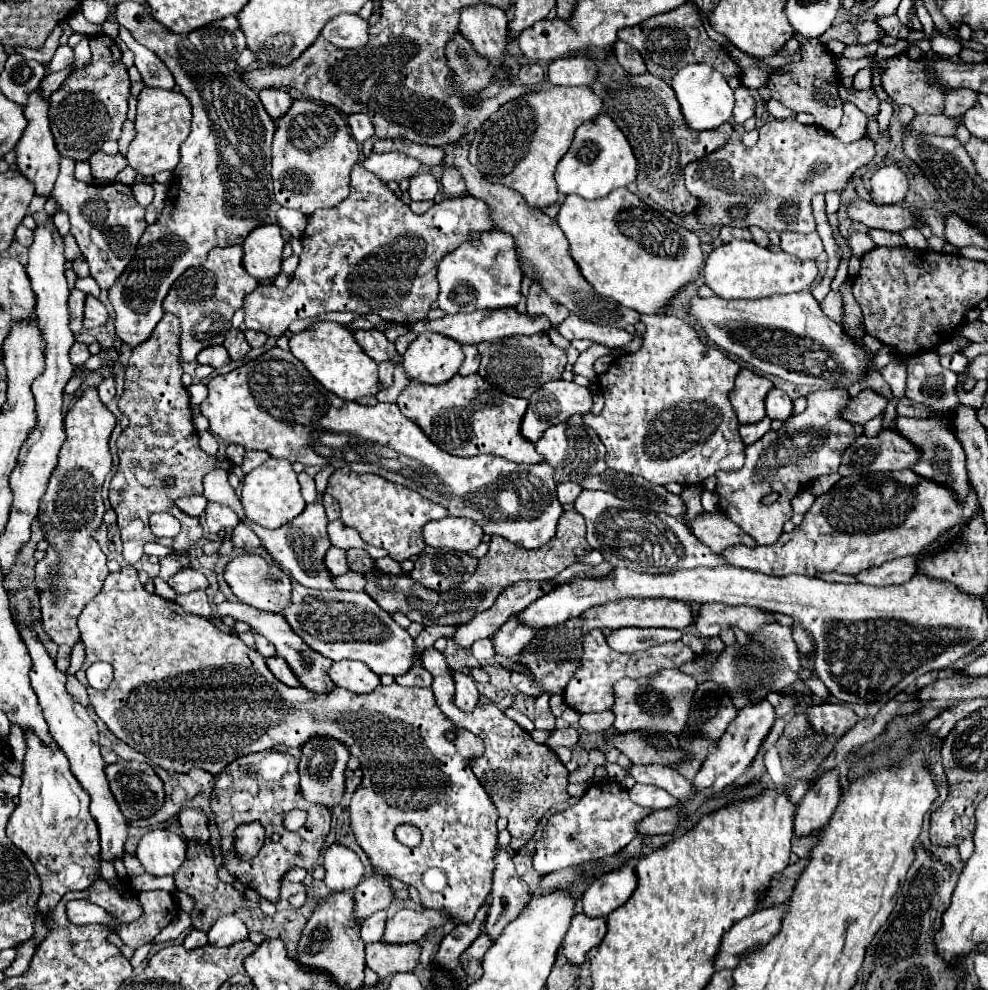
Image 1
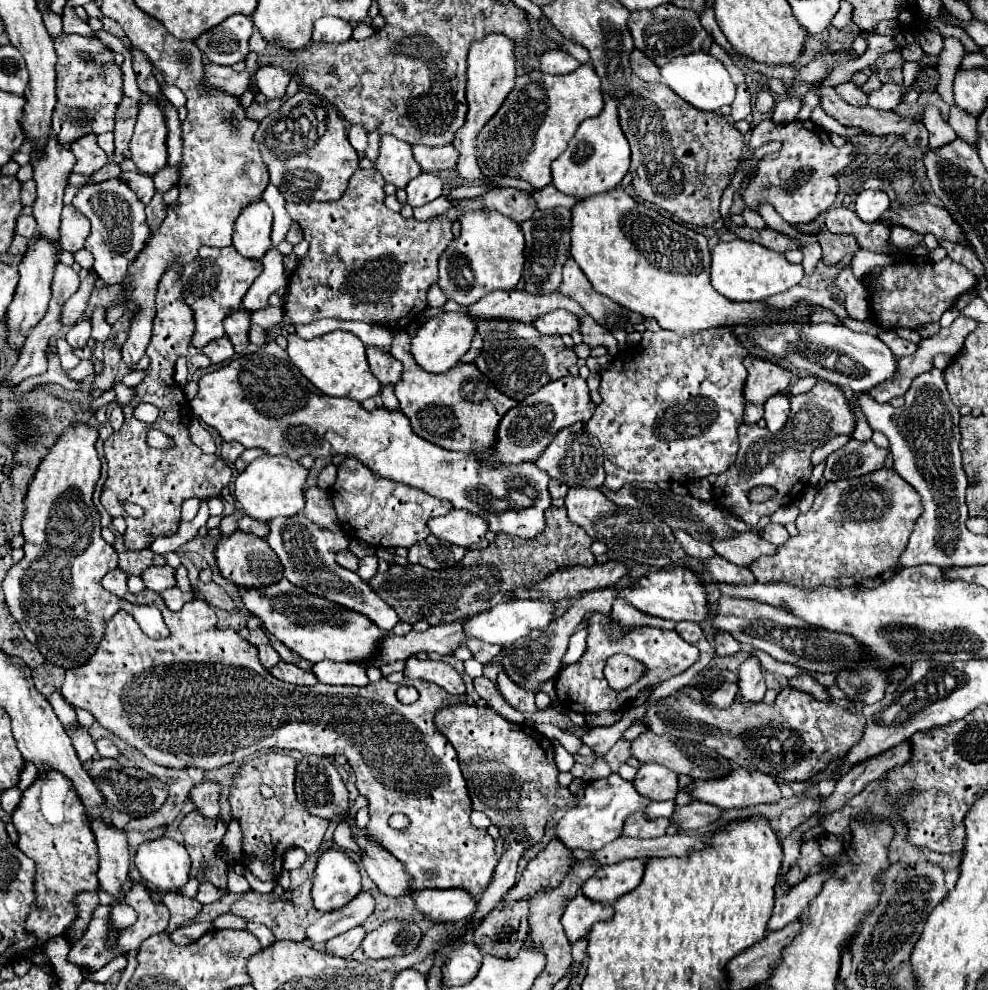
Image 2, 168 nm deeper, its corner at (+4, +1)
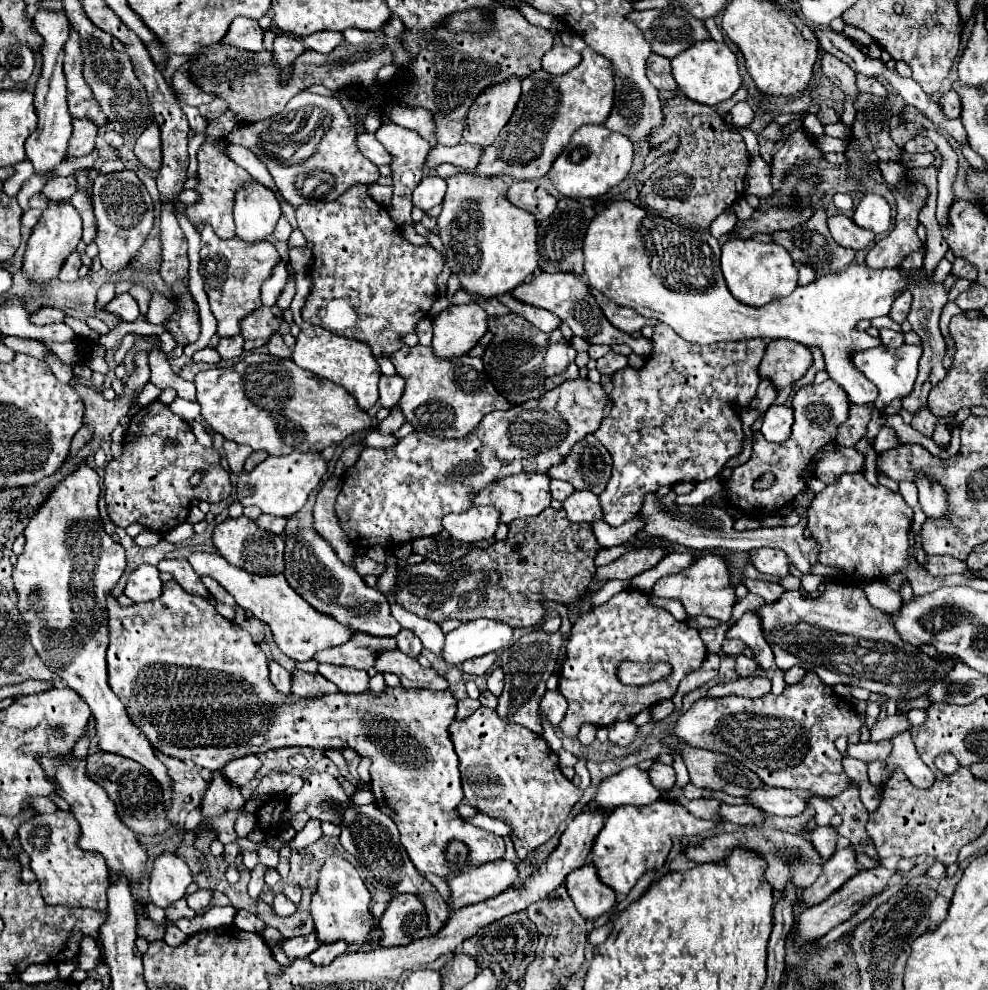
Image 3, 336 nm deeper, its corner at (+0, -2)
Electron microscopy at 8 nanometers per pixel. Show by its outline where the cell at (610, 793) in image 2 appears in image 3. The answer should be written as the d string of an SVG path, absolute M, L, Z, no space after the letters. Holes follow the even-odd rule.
M633 765L601 783L593 799L593 807L609 811L621 805L649 805L657 797L659 791L651 785L649 773Z

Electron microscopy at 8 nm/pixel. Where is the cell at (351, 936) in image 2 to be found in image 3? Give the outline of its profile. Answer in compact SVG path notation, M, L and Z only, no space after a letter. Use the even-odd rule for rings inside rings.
M333 943L333 945L321 945L319 949L315 949L307 959L313 963L313 965L319 965L319 967L325 967L329 965L337 955L345 953L347 951L347 943Z

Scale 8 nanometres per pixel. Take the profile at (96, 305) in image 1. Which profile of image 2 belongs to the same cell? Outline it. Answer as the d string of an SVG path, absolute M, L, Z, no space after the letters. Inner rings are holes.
M81 270L81 286L79 286L79 290L63 304L63 310L61 310L63 326L77 324L77 320L85 314L89 296L93 292L93 280L95 280L95 276L91 272L93 270Z

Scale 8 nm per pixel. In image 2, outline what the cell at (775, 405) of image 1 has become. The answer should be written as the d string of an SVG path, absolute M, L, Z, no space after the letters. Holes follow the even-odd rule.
M775 394L765 402L765 420L771 432L779 432L789 416L789 398L787 394Z

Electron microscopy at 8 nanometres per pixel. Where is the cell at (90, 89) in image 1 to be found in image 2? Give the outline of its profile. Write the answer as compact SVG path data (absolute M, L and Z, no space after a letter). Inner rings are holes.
M61 34L57 36L57 108L53 112L53 134L59 144L69 146L81 136L103 134L115 128L115 112L123 98L123 72L113 60L113 52L97 38ZM77 52L95 54L95 62L83 62Z

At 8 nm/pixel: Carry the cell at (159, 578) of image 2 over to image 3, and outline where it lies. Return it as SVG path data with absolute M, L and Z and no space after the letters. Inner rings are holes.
M139 565L127 579L123 595L127 595L133 603L155 601L161 595L161 579L159 571L153 565Z

